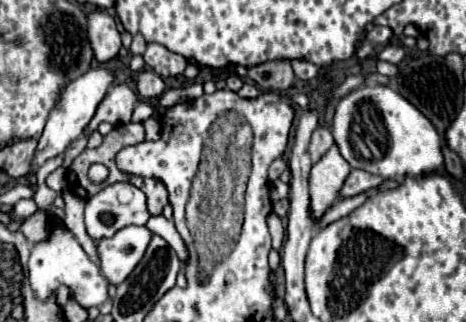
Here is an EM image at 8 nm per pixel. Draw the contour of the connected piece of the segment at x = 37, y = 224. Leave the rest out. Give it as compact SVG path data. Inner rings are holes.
M37 210L35 214L31 214L29 218L25 218L19 226L19 230L25 234L25 238L35 244L35 242L41 242L47 238L47 214L43 210Z

